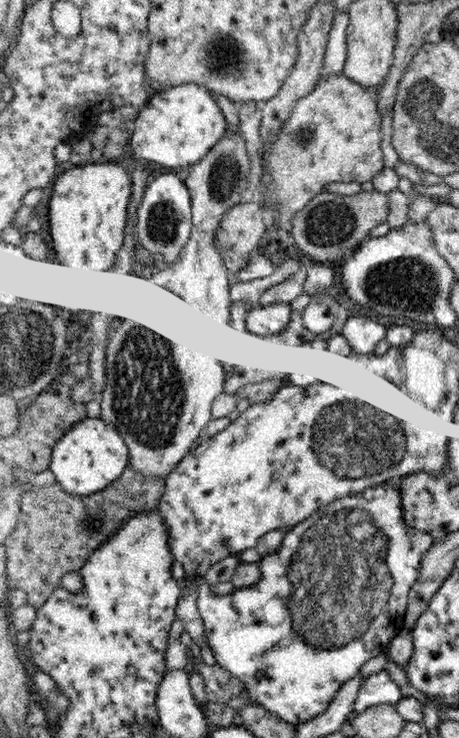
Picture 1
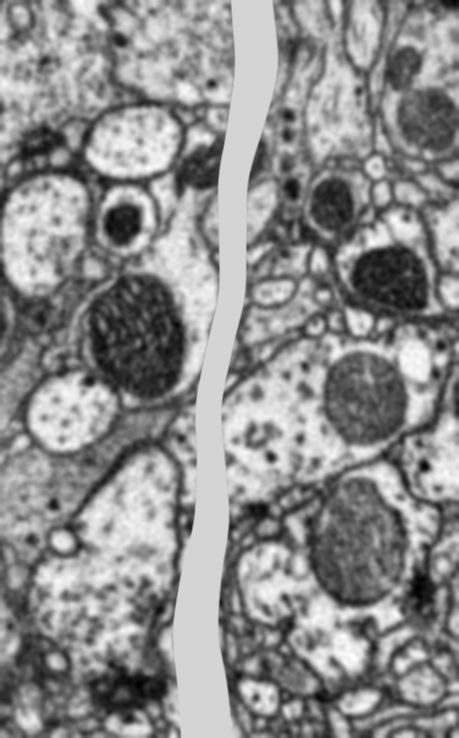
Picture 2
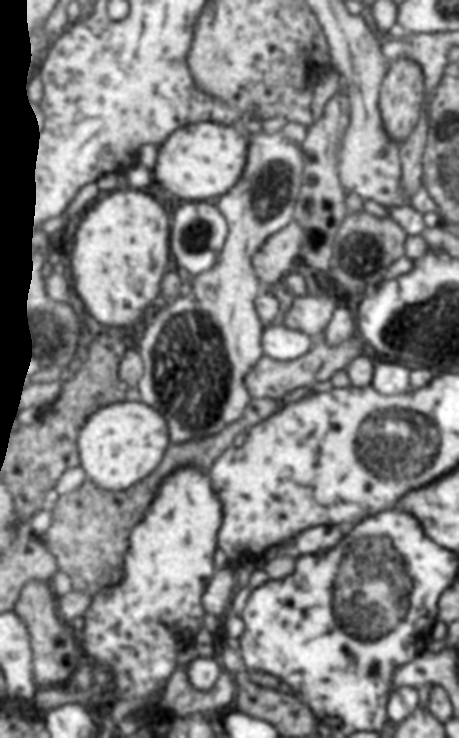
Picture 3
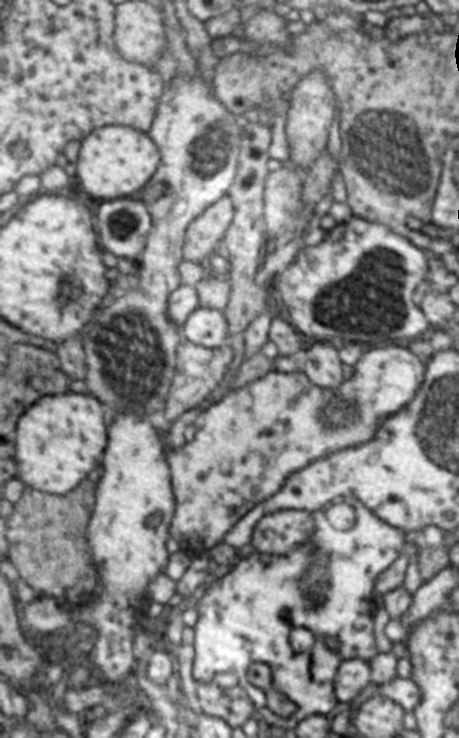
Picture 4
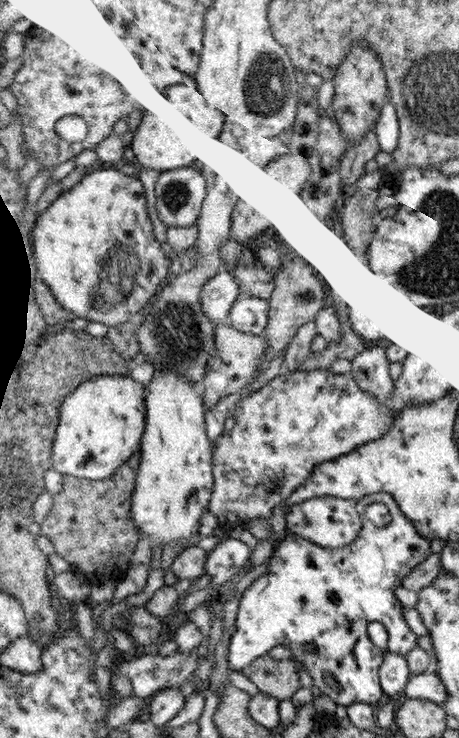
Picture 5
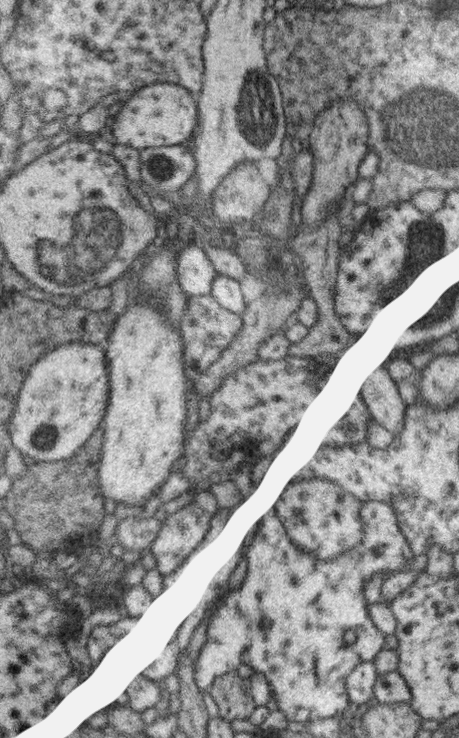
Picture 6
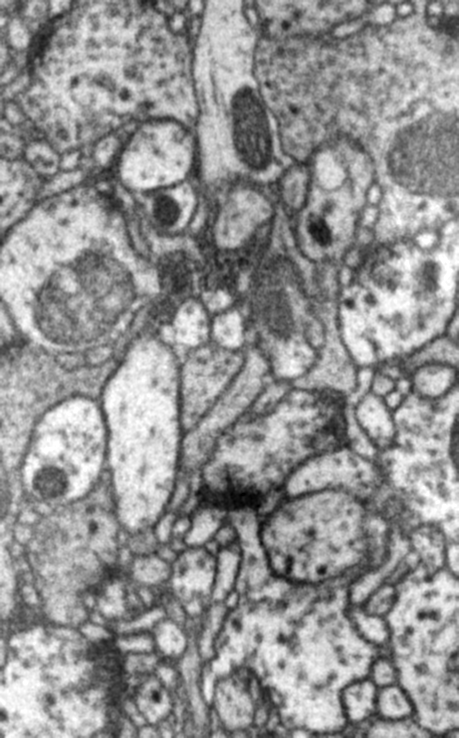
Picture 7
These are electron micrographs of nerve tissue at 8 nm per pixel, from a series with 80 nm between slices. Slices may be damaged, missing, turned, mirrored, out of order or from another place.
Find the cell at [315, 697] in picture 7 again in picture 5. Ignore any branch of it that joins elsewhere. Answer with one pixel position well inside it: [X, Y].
[320, 596]

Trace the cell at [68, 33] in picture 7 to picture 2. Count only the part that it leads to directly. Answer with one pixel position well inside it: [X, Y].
[21, 86]

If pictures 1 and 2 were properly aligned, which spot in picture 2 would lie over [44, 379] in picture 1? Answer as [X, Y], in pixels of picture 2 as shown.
[9, 356]

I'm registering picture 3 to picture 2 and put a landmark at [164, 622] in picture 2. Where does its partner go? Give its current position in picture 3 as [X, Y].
[194, 659]

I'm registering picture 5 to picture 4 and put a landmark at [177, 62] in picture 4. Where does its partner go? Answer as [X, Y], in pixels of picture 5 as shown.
[227, 0]

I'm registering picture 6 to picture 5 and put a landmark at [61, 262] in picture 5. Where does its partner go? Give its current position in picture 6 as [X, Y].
[27, 227]

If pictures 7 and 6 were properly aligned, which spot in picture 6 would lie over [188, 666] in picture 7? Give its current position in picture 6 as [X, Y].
[178, 653]

